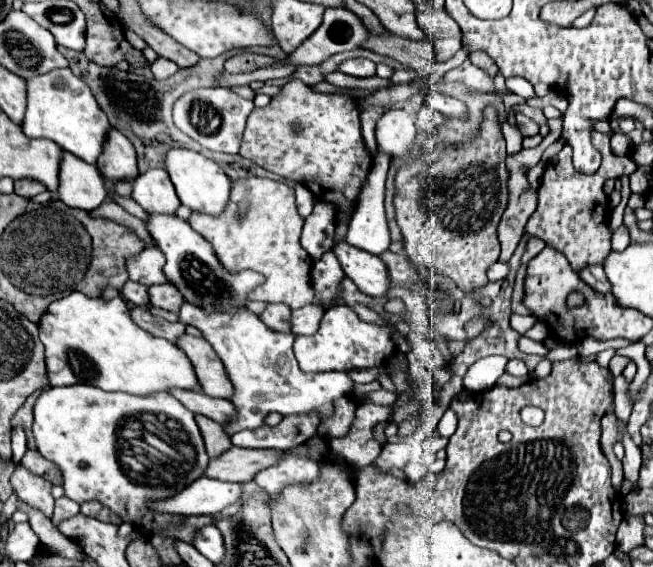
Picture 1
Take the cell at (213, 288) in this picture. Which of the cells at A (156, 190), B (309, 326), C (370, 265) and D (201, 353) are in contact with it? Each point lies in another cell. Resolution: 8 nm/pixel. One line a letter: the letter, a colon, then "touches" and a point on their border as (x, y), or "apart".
A: touches (161, 214)
B: apart
C: apart
D: apart

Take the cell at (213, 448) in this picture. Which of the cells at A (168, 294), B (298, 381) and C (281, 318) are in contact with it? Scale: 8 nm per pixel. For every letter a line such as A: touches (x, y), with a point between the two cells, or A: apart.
A: apart
B: touches (226, 431)
C: apart

